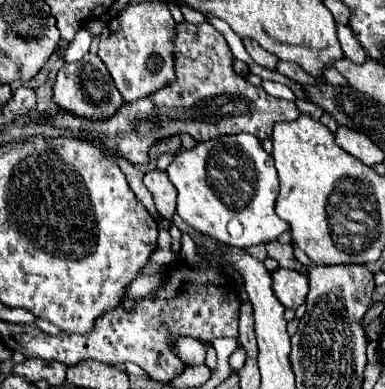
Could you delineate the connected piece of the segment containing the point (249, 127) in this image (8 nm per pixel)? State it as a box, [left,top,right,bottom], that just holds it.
[37,23,299,165]

